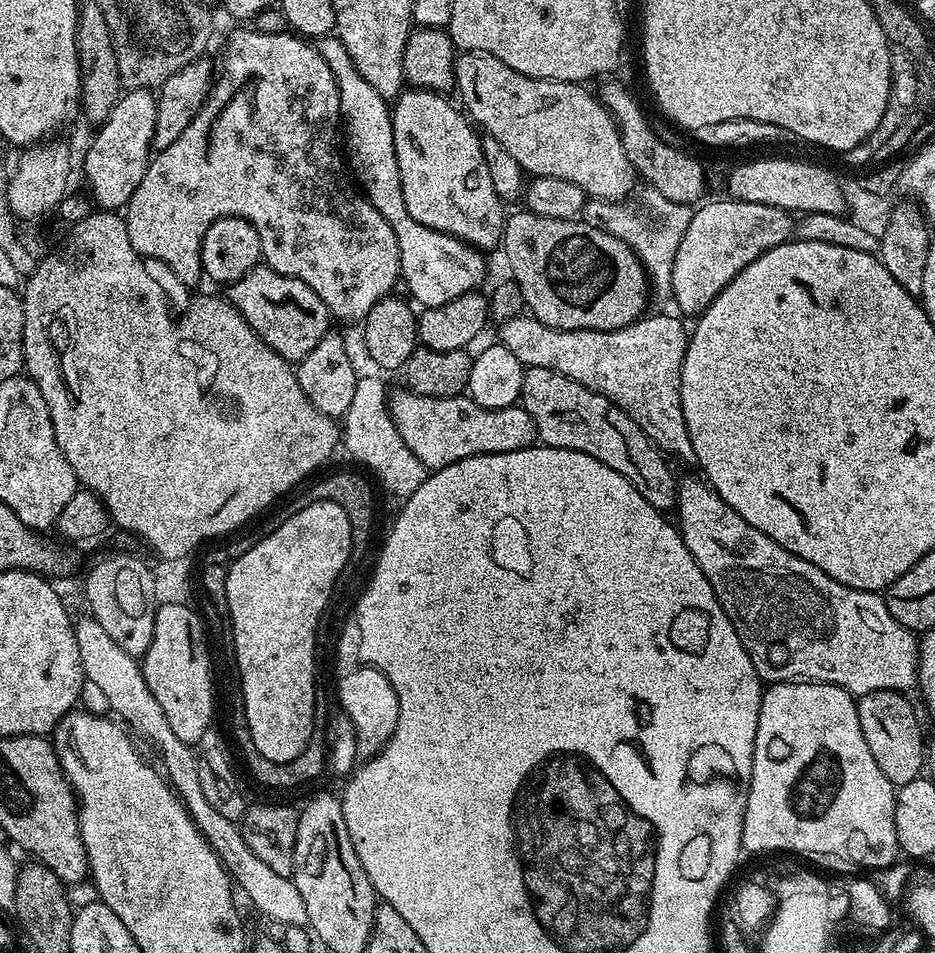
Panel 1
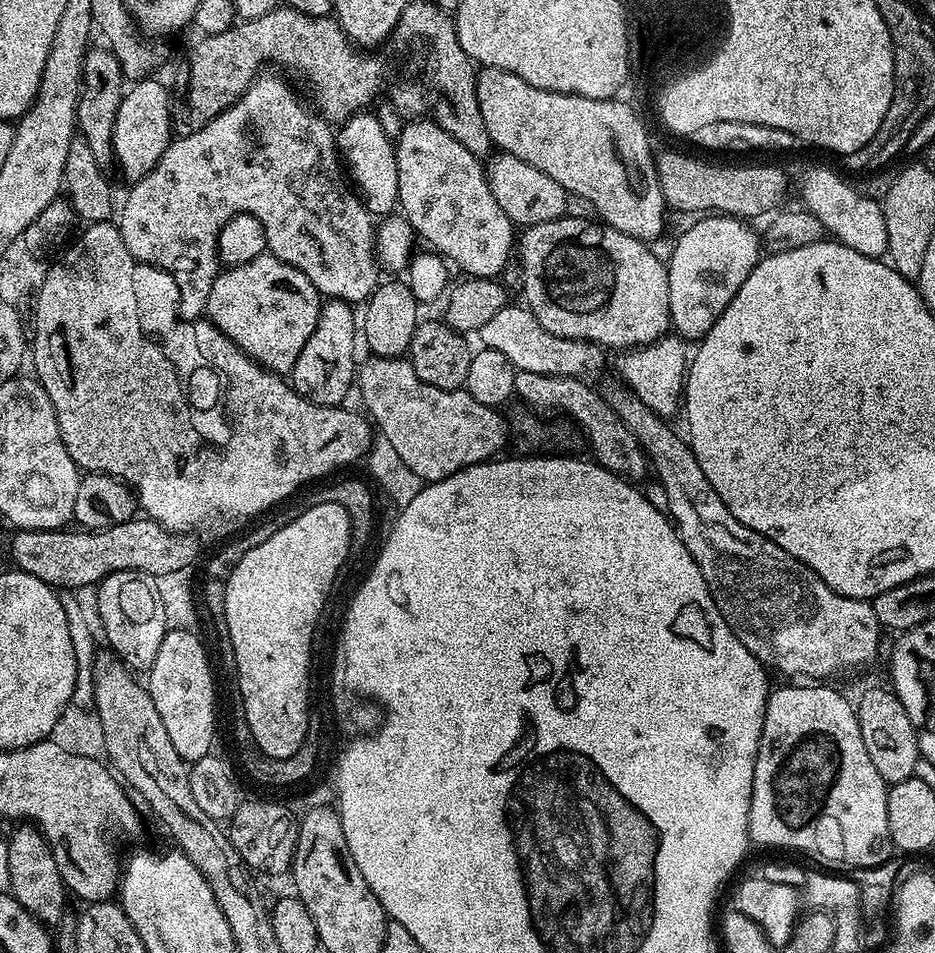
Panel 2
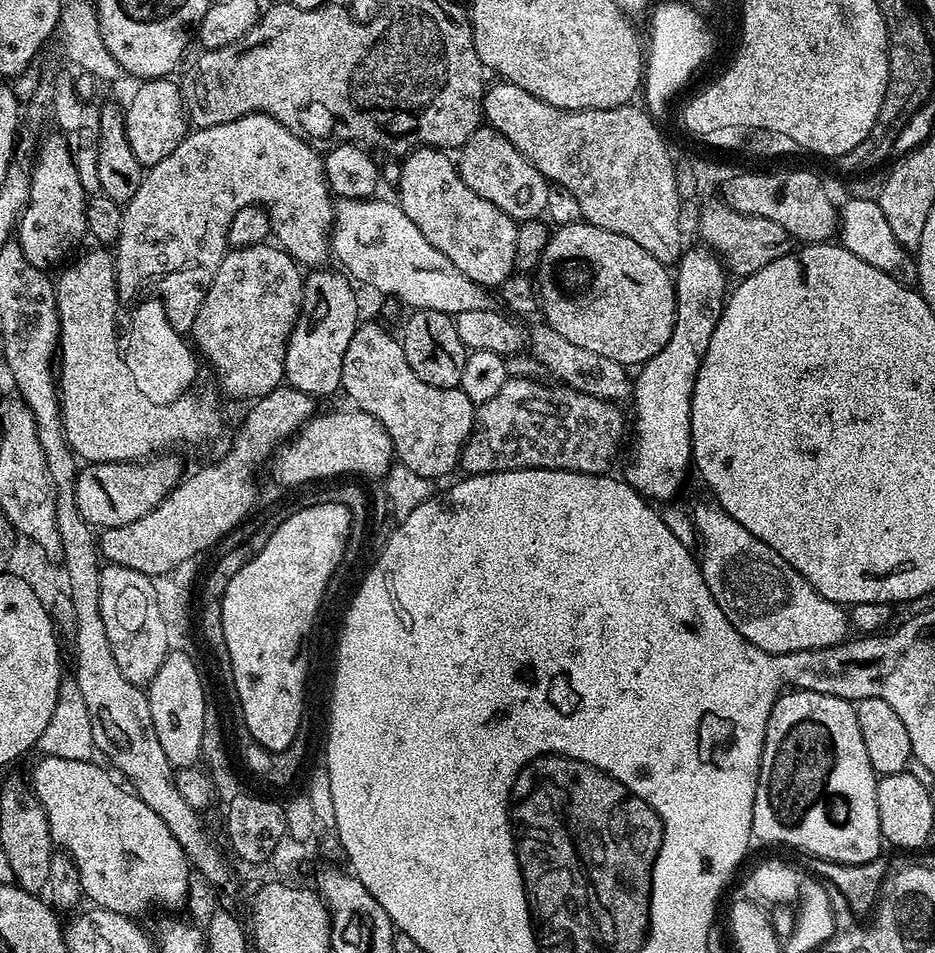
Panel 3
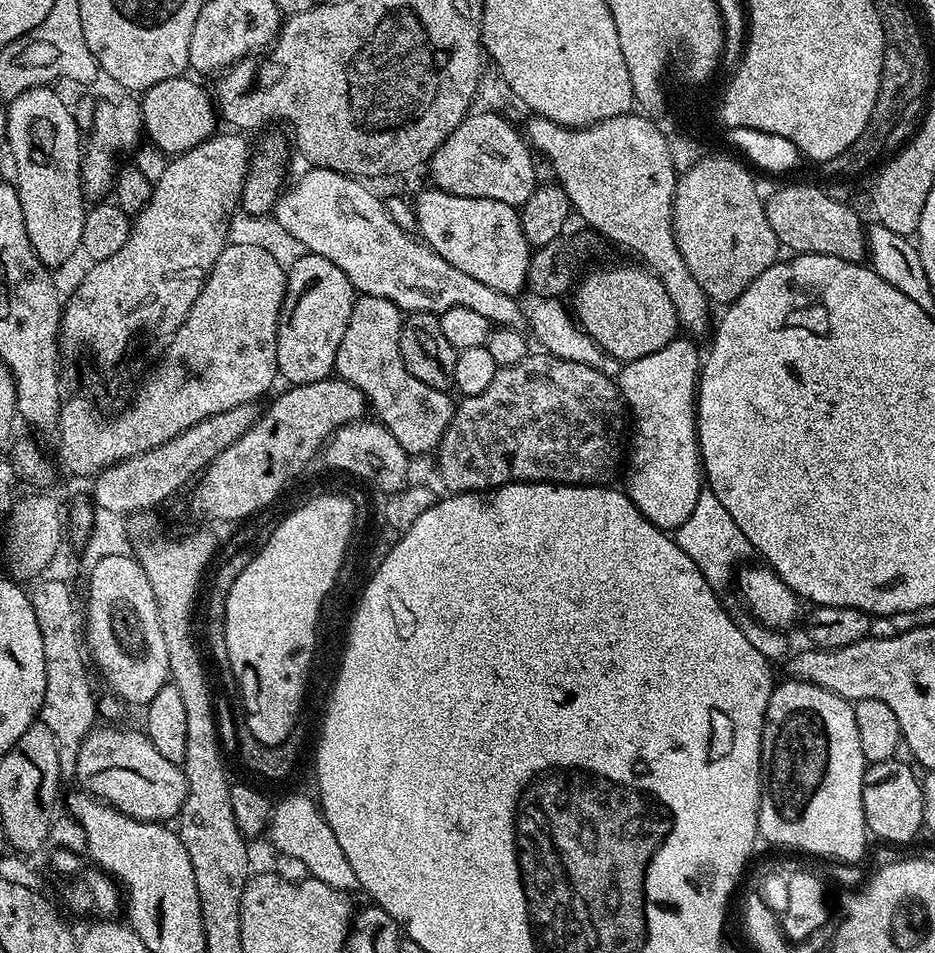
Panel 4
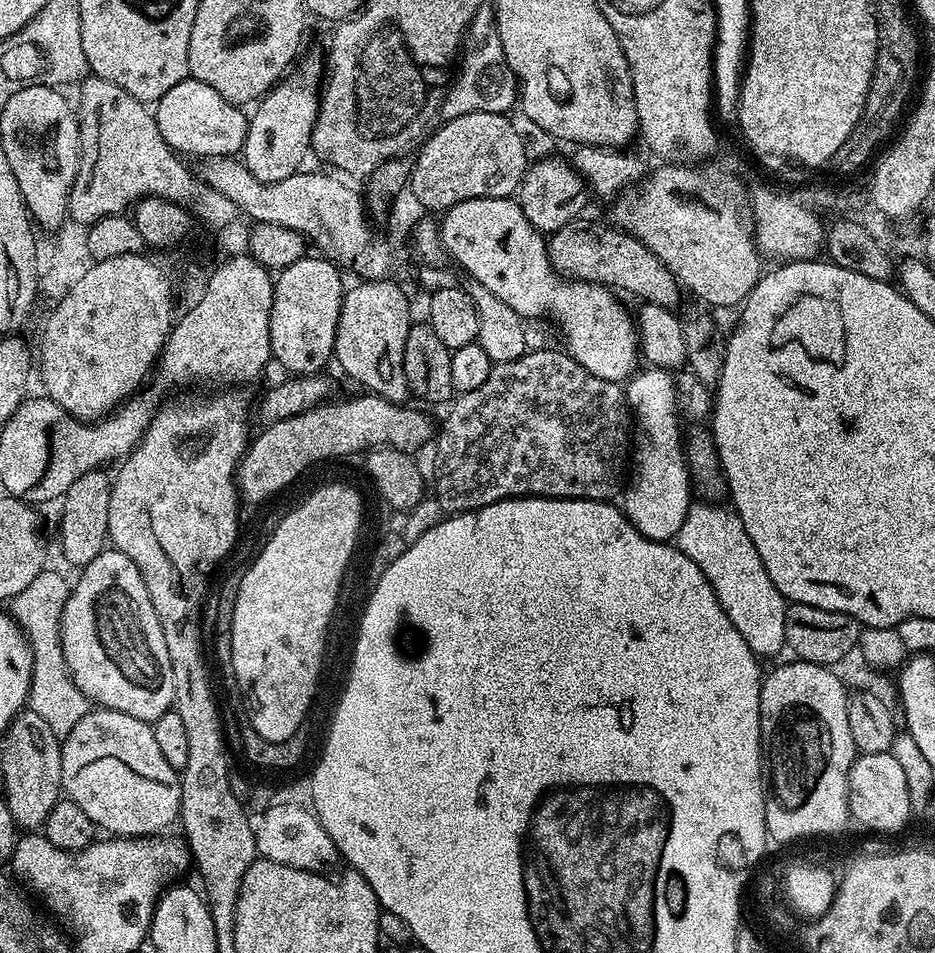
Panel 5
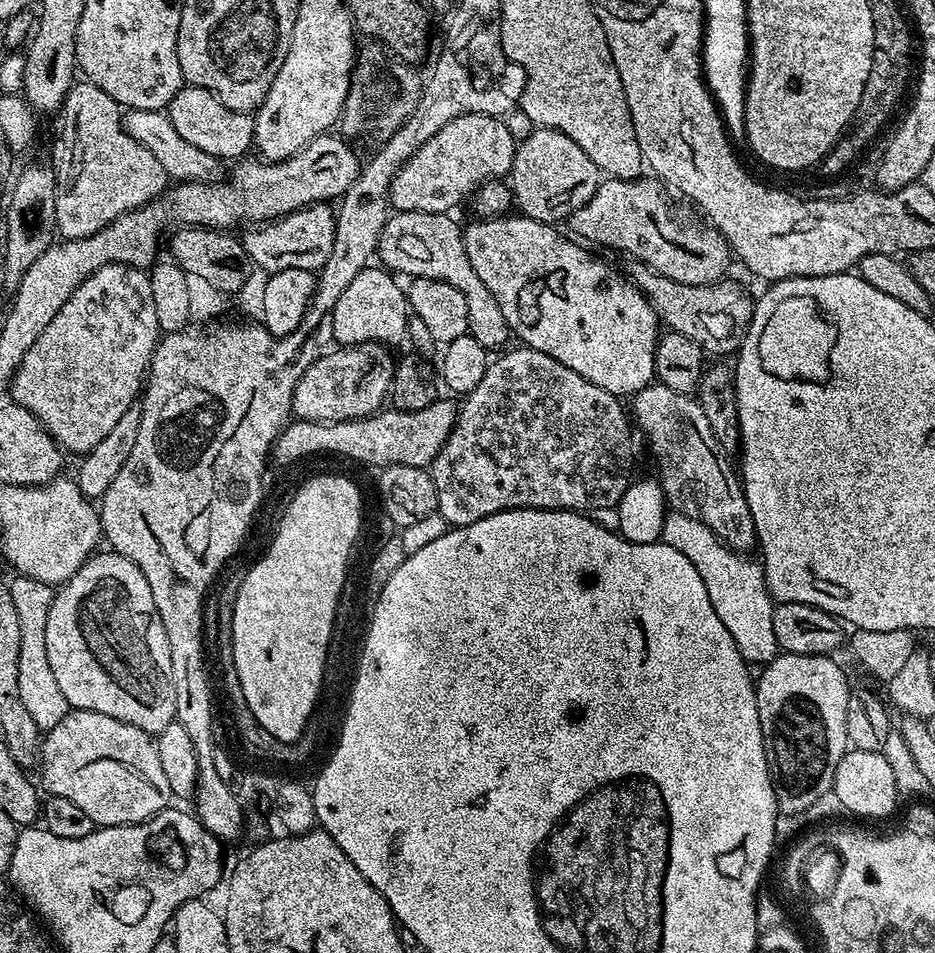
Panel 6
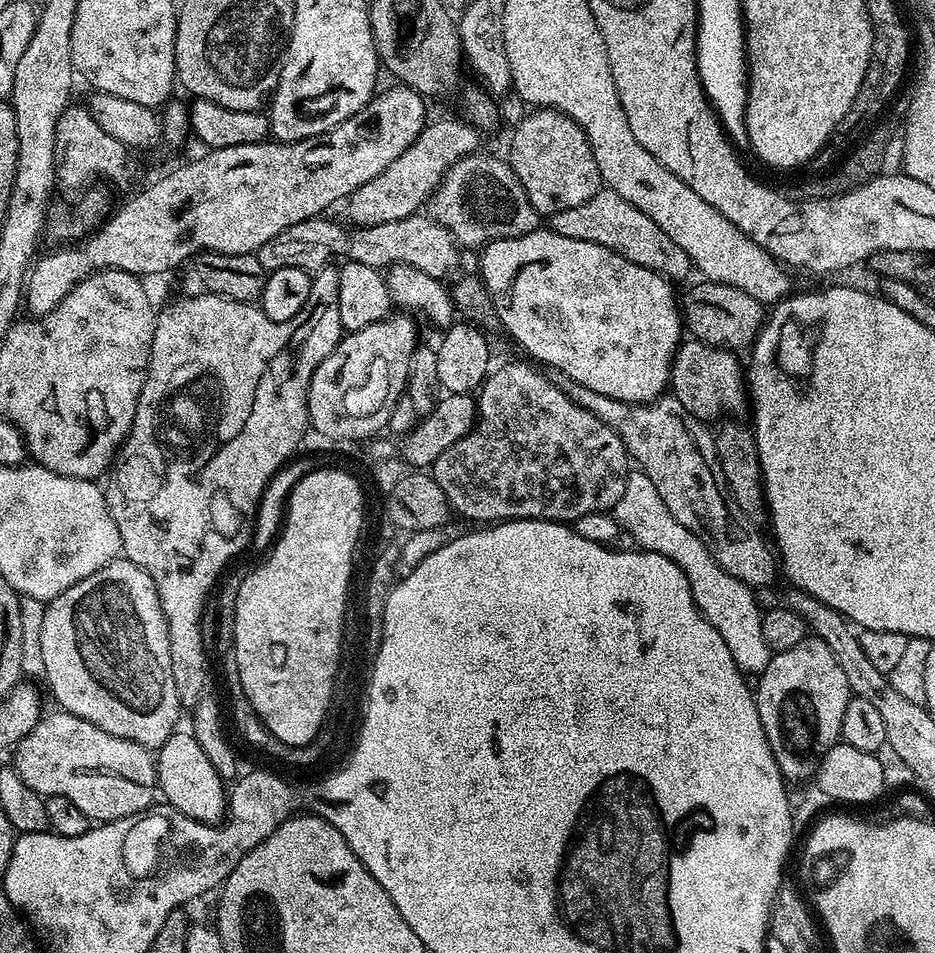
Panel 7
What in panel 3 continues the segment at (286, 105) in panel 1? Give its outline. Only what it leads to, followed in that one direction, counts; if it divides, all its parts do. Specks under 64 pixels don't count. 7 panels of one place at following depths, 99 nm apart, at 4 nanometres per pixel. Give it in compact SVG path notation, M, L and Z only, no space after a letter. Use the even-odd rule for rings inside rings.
M251 112L222 126L189 131L162 162L145 171L138 194L122 208L121 230L114 243L117 293L121 297L132 296L135 292L155 294L164 303L170 326L181 334L191 333L194 318L198 318L198 310L202 310L202 302L229 247L230 222L234 222L238 210L251 204L267 211L275 243L297 264L320 266L324 259L329 259L334 193L328 187L323 155L272 116Z

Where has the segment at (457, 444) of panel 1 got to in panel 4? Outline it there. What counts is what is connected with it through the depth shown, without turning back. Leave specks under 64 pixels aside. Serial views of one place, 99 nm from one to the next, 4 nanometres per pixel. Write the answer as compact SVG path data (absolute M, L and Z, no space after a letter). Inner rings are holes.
M357 295L355 304L352 305L350 322L346 326L346 334L342 334L342 346L338 346L336 355L335 375L339 379L350 382L362 390L364 399L368 401L371 411L377 412L379 423L398 438L398 446L408 452L409 457L416 458L423 452L435 453L440 445L440 440L446 434L451 424L454 400L448 392L438 390L434 386L426 386L426 382L418 382L414 374L406 370L402 362L400 349L400 325L402 323L402 309L394 302L377 296Z

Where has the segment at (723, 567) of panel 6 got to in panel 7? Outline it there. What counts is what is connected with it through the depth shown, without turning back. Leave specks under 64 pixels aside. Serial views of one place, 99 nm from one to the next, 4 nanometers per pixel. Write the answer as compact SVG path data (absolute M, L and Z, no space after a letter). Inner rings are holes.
M629 471L626 478L626 490L622 490L622 498L618 498L614 509L616 520L637 540L639 547L645 552L657 552L670 562L674 562L686 574L690 582L692 597L698 610L708 619L710 626L722 634L722 642L730 646L734 654L734 662L745 674L759 674L773 658L773 650L766 646L766 637L762 634L762 607L756 601L757 593L749 584L743 584L734 574L726 574L718 562L706 550L704 543L694 533L686 530L670 510L666 510L666 502L662 502L662 494L658 494L658 486L650 482L645 472Z

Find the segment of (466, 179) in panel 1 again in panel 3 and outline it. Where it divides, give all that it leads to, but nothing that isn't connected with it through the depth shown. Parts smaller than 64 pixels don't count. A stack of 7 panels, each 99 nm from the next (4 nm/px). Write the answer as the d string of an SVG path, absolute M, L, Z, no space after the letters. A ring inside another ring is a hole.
M417 148L403 157L400 209L422 230L426 242L446 254L466 278L485 286L499 286L514 272L517 221L498 210L494 202L478 198L460 177L457 161L448 156L447 151L438 148Z

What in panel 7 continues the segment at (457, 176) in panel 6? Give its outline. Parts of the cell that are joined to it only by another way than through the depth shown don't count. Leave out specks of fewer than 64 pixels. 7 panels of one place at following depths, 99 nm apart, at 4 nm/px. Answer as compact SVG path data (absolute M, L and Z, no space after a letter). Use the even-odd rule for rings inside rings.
M463 119L436 120L425 123L424 129L418 138L382 174L370 178L366 186L358 186L346 201L348 216L353 225L367 226L378 223L394 222L396 219L406 219L417 215L428 197L440 185L448 167L462 156L471 156L479 153L481 129L472 127Z

